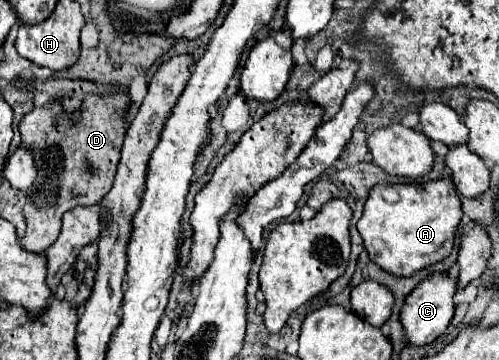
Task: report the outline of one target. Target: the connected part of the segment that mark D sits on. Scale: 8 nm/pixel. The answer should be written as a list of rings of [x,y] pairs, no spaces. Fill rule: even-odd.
[[[114,93],[106,97],[86,95],[82,103],[82,121],[78,125],[72,125],[68,121],[58,101],[46,103],[44,107],[34,109],[22,117],[22,147],[30,149],[38,171],[36,181],[26,191],[28,199],[24,205],[24,217],[28,227],[22,239],[22,247],[26,251],[42,255],[46,247],[56,241],[62,225],[62,215],[66,211],[74,207],[96,205],[110,191],[126,135],[124,113],[128,109],[128,103],[128,93]],[[88,163],[92,165],[92,173],[86,171]]]

